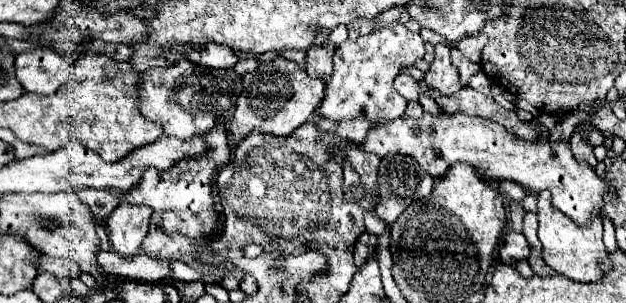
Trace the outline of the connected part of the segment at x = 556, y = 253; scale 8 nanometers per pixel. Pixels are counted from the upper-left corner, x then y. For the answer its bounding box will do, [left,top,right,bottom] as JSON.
[538,192,610,282]

